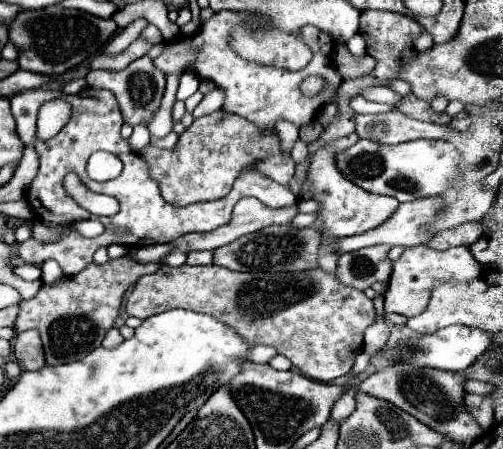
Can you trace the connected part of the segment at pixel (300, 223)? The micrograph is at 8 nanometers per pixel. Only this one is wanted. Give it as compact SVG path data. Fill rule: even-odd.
M309 213L309 215L295 215L293 221L291 221L289 225L291 225L293 229L307 229L307 227L313 225L315 217L317 217L317 213Z

